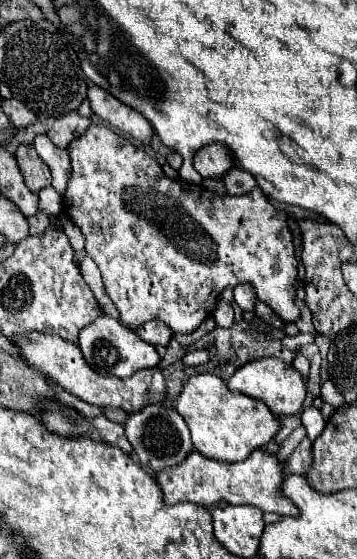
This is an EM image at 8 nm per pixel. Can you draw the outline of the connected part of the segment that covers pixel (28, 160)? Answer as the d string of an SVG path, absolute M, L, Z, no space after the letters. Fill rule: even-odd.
M20 145L16 151L16 161L24 175L24 183L28 185L28 189L38 193L40 189L50 185L50 169L38 157L38 153L34 151L32 145Z

